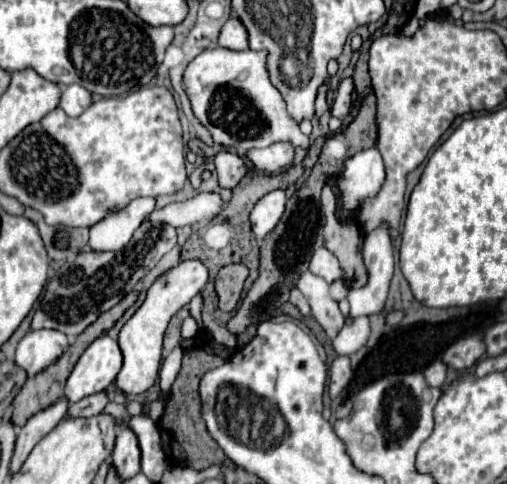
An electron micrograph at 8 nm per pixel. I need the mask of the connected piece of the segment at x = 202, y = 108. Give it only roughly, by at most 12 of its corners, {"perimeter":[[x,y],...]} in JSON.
{"perimeter":[[212,48],[184,72],[216,144],[310,138],[270,82],[266,50]]}

